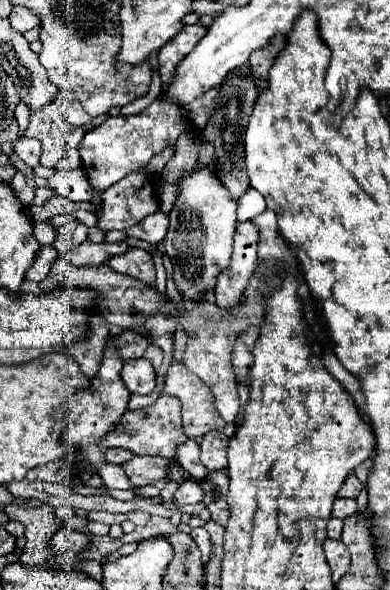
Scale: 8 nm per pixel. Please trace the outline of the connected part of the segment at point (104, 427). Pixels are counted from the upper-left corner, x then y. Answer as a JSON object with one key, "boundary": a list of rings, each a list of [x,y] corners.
{"boundary":[[[108,340],[106,348],[104,348],[102,362],[100,362],[100,370],[96,372],[96,378],[90,380],[88,388],[80,388],[72,396],[72,408],[70,408],[70,416],[68,416],[68,430],[62,438],[62,442],[64,444],[76,444],[78,454],[82,454],[82,460],[90,462],[96,468],[96,472],[102,476],[102,480],[108,488],[132,490],[132,484],[130,484],[128,476],[124,474],[122,466],[104,462],[104,452],[102,452],[102,446],[100,446],[100,440],[110,432],[110,428],[116,428],[116,424],[120,422],[120,416],[126,412],[126,404],[128,404],[128,398],[130,398],[128,388],[124,388],[122,380],[120,380],[122,364],[124,364],[124,360],[120,358],[116,346],[112,344],[112,340]]]}

